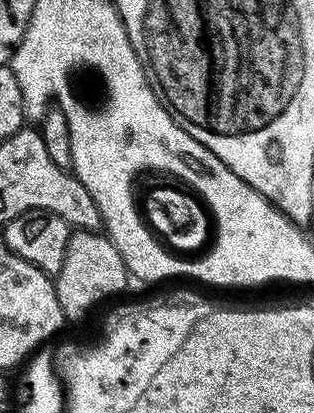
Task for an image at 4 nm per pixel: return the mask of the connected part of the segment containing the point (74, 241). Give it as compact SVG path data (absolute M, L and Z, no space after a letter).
M72 230L65 249L65 261L53 279L64 320L85 318L87 311L93 310L102 299L121 294L127 287L127 279L127 266L111 238L98 230Z

